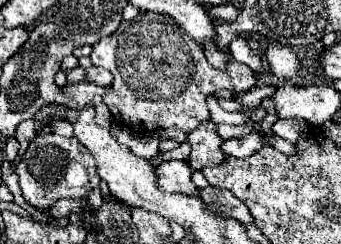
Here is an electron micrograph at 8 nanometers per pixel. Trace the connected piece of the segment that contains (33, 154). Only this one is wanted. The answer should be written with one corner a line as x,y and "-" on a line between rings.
55,133
35,137
31,145
27,147
23,161
17,167
19,187
23,191
23,197
29,205
45,211
53,207
55,201
63,197
71,199
85,199
91,189
99,185
99,175
95,167
95,159
91,153
79,143
77,137
61,137

